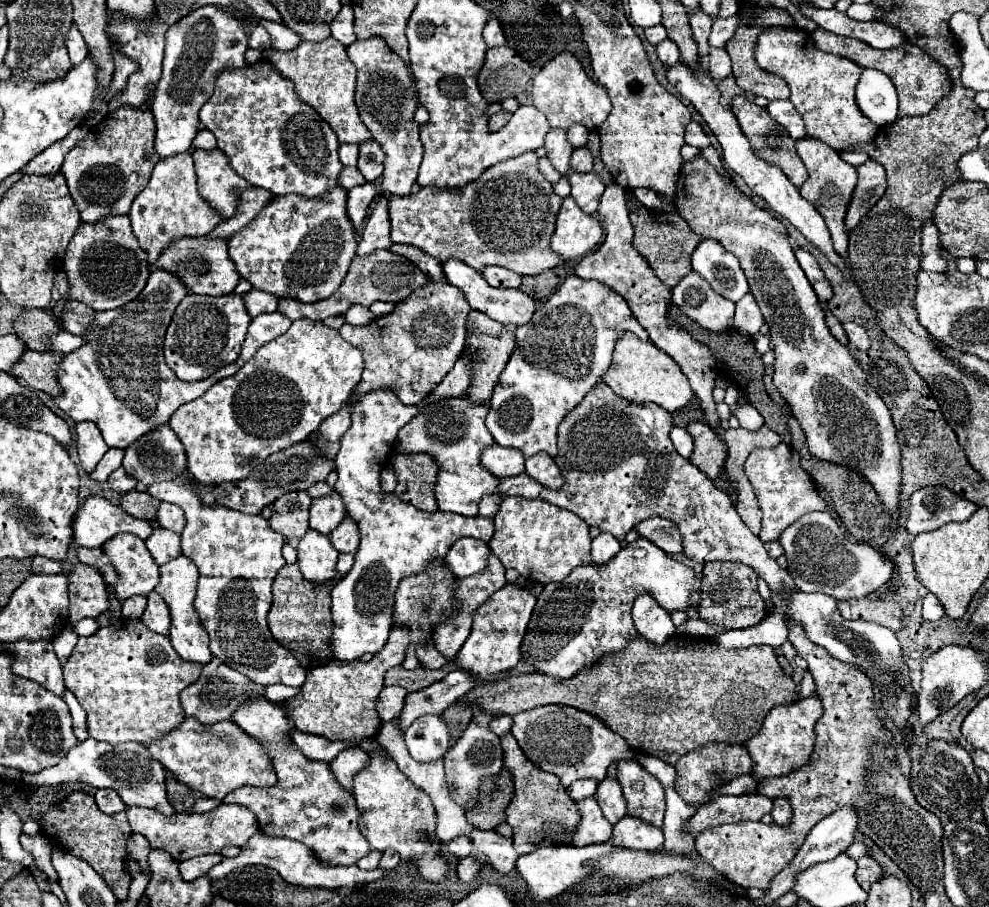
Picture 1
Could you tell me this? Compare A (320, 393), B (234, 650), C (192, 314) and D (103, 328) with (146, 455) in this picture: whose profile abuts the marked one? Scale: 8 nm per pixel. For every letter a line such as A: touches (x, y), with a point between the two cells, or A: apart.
A: touches (182, 444)
B: touches (167, 480)
C: apart
D: touches (144, 434)

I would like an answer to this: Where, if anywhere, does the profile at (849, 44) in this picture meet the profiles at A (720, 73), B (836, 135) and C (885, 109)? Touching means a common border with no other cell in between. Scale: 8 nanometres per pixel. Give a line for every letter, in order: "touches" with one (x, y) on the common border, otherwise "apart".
A: apart
B: touches (832, 53)
C: touches (892, 84)

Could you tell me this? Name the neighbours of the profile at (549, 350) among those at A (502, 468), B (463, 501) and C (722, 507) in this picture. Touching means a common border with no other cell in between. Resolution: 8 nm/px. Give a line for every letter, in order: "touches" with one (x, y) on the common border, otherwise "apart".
A: touches (511, 447)
B: touches (486, 425)
C: touches (568, 413)

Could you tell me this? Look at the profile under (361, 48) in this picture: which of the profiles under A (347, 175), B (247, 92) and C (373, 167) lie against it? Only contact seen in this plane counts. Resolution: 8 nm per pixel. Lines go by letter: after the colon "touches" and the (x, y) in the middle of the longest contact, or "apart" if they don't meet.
A: apart
B: apart
C: touches (384, 154)

